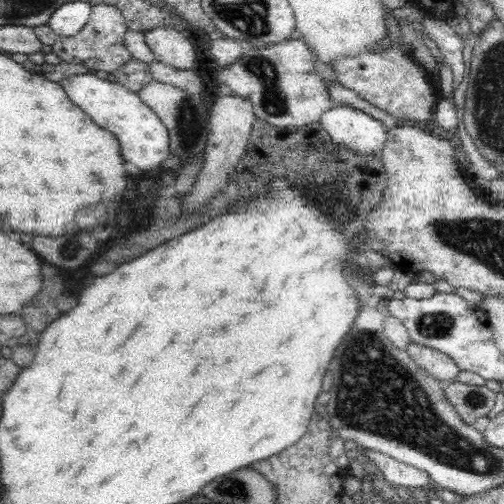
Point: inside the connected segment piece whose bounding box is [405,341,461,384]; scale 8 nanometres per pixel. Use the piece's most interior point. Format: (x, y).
(442, 367)

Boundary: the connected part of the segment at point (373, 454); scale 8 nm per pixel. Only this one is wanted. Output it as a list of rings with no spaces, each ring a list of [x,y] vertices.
[[[366,449],[366,454],[378,466],[382,478],[400,491],[405,491],[409,487],[426,486],[430,482],[426,472],[403,464],[387,454],[370,449]]]

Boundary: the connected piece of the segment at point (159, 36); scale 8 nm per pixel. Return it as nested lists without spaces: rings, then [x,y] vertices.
[[[161,25],[157,29],[146,30],[143,35],[155,61],[178,70],[191,69],[195,63],[195,47],[187,35],[182,35],[174,28]]]

